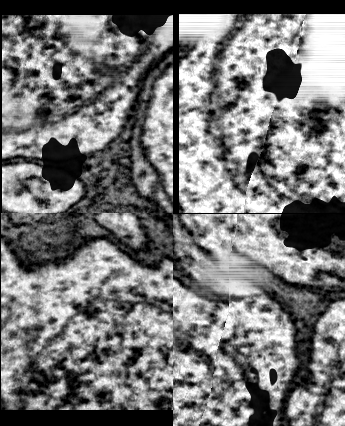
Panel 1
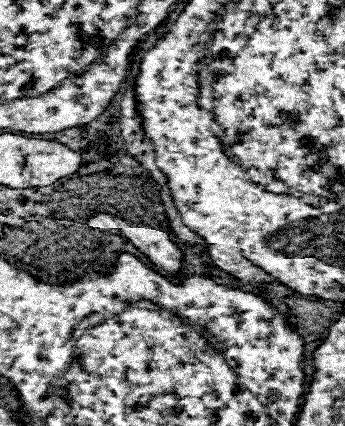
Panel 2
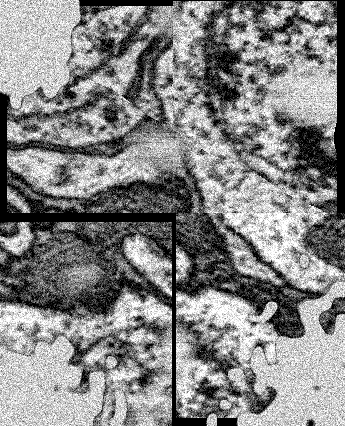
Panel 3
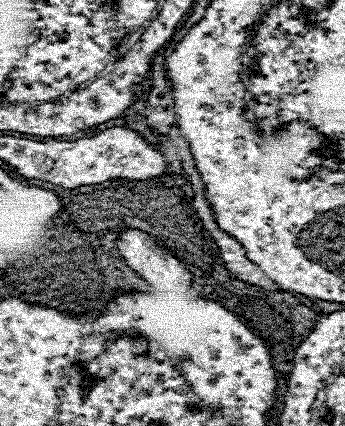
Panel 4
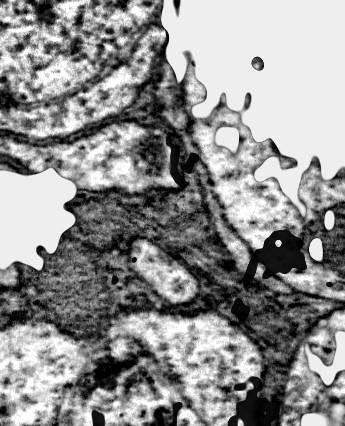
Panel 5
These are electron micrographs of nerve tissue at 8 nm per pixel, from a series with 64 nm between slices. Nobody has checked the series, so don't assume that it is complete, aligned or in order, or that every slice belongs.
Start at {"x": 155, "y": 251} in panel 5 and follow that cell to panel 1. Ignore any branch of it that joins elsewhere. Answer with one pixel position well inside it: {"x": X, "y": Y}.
{"x": 124, "y": 223}

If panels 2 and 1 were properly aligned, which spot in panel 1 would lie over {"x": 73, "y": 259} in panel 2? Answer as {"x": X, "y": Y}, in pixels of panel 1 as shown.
{"x": 55, "y": 256}

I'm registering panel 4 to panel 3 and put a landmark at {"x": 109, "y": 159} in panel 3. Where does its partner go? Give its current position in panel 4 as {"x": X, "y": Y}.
{"x": 90, "y": 147}

